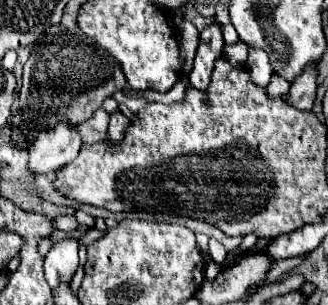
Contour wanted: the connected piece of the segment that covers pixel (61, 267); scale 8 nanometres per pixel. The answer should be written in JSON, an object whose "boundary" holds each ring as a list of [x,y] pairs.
{"boundary":[[[63,239],[53,245],[53,249],[45,255],[45,279],[51,289],[57,289],[61,283],[69,285],[79,265],[77,257],[77,241]]]}

